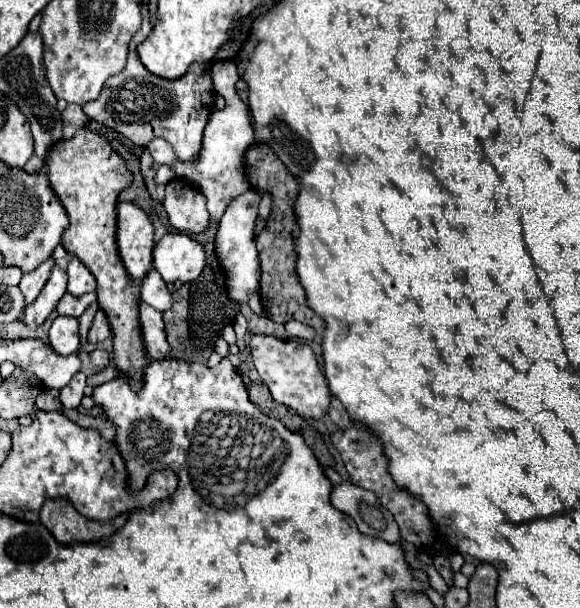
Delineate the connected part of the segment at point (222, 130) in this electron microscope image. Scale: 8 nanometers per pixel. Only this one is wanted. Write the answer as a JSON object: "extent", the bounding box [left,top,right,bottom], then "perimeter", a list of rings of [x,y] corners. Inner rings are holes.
{"extent":[147,61,255,221],"perimeter":[[[235,61],[213,63],[211,65],[211,77],[213,77],[215,91],[225,99],[225,107],[221,111],[213,111],[209,117],[209,123],[205,127],[205,135],[203,135],[203,147],[201,147],[199,161],[197,163],[177,161],[175,153],[171,151],[171,147],[165,139],[153,139],[147,145],[147,151],[151,153],[151,157],[159,165],[171,165],[171,169],[175,171],[177,177],[187,179],[191,185],[199,187],[207,197],[207,209],[209,209],[211,219],[219,221],[223,211],[227,209],[227,205],[237,195],[251,189],[251,183],[249,183],[247,173],[245,173],[245,153],[247,153],[247,147],[251,147],[255,143],[255,135],[253,135],[253,121],[251,121],[249,105],[239,97],[239,93],[235,89],[235,83],[239,79]]]}

